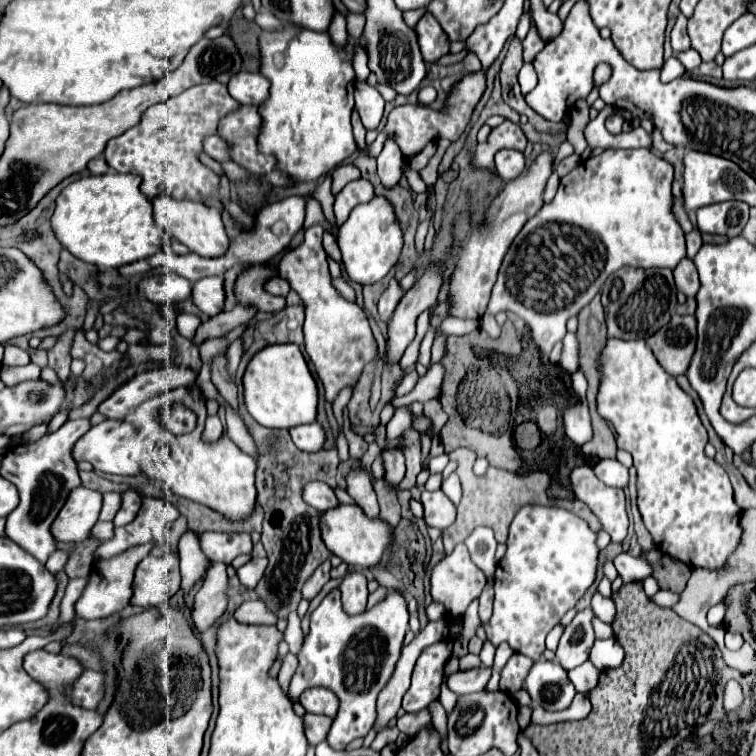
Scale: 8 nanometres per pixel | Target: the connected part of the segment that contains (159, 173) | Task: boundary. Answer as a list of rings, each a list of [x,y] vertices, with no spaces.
[[[197,84],[175,98],[147,108],[135,128],[107,142],[103,152],[105,160],[115,172],[141,176],[141,192],[149,199],[169,192],[175,198],[203,202],[219,186],[219,176],[197,158],[203,150],[203,138],[217,134],[219,120],[235,108],[239,108],[239,104],[229,96],[225,84]]]

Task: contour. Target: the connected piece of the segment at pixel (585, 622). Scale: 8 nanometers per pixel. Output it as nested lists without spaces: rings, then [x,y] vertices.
[[[585,608],[581,612],[577,612],[577,616],[571,620],[571,624],[563,630],[559,648],[555,652],[555,660],[565,670],[573,670],[589,658],[589,650],[595,640],[591,620],[593,620],[593,610]]]

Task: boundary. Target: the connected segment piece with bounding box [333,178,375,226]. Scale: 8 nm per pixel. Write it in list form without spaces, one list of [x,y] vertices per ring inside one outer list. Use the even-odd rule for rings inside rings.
[[[359,178],[359,180],[353,180],[349,182],[337,196],[335,196],[335,218],[337,218],[337,224],[341,226],[347,218],[349,218],[349,212],[361,204],[361,202],[369,202],[373,198],[373,186],[369,180],[365,178]]]

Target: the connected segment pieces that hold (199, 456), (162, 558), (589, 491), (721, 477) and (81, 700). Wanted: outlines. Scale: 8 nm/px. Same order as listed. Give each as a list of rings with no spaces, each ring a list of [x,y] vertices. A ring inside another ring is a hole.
[[[177,388],[171,392],[161,394],[159,398],[155,398],[155,402],[147,402],[141,404],[139,408],[135,408],[133,412],[127,414],[125,422],[135,424],[139,430],[147,432],[149,436],[157,438],[159,442],[163,442],[165,446],[171,448],[171,460],[163,466],[163,468],[147,468],[145,474],[151,478],[161,478],[167,486],[171,486],[171,490],[177,496],[183,496],[187,500],[199,502],[203,506],[209,506],[211,510],[223,514],[227,520],[231,522],[243,522],[249,520],[255,512],[255,504],[257,504],[257,490],[255,490],[255,460],[245,454],[241,448],[237,448],[237,444],[233,444],[229,438],[221,438],[219,442],[213,444],[205,444],[201,440],[201,432],[203,432],[203,424],[205,424],[205,402],[199,402],[195,398],[191,398],[191,394],[187,392],[187,388]],[[173,404],[181,404],[189,410],[195,412],[197,416],[197,426],[191,434],[183,434],[183,436],[175,436],[171,434],[159,418],[159,412],[167,406]]]
[[[155,544],[137,564],[131,606],[151,608],[173,598],[179,590],[179,556],[167,544]]]
[[[589,466],[571,470],[571,488],[577,500],[599,518],[601,528],[611,536],[611,542],[623,542],[627,534],[627,512],[625,512],[624,488],[603,484]]]
[[[609,338],[603,352],[599,354],[599,372],[601,372],[601,386],[599,386],[599,396],[597,396],[597,412],[599,416],[603,416],[607,422],[611,422],[615,434],[617,434],[617,446],[621,450],[627,450],[631,452],[633,456],[633,466],[637,468],[637,506],[639,506],[639,512],[643,516],[643,522],[649,530],[649,534],[653,536],[653,542],[655,546],[669,554],[671,558],[691,566],[691,568],[709,568],[709,570],[715,570],[715,568],[721,568],[723,562],[729,560],[731,552],[735,552],[735,548],[739,546],[739,536],[741,536],[741,514],[743,510],[735,504],[733,500],[733,488],[731,488],[731,482],[729,482],[729,476],[727,472],[723,470],[723,466],[715,464],[715,460],[707,458],[705,456],[705,444],[707,444],[707,430],[703,428],[701,420],[699,420],[699,414],[697,414],[697,408],[695,408],[695,402],[691,400],[691,396],[687,396],[675,382],[673,376],[669,376],[661,364],[655,360],[653,352],[647,348],[647,344],[643,340],[619,340],[619,338]]]
[[[83,672],[75,682],[73,688],[69,690],[71,702],[75,702],[81,708],[95,710],[103,694],[103,674],[101,672]]]

